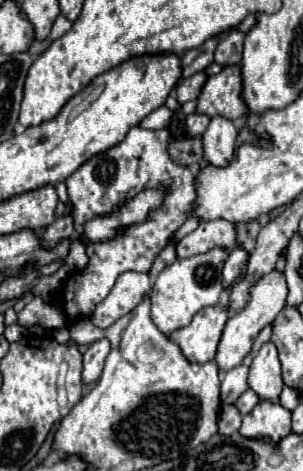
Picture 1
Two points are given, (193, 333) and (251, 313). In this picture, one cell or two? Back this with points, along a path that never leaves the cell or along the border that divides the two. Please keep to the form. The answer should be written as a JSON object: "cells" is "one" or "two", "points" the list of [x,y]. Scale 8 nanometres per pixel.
{"cells":"two","points":[[215,360],[219,348],[219,341],[221,341],[223,331],[225,330],[225,325],[229,320],[230,314]]}

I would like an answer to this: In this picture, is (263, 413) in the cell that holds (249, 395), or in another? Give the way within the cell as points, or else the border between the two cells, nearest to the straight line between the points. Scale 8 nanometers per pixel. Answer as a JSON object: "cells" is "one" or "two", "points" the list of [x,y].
{"cells":"two","points":[[242,416],[245,416],[247,413],[253,411],[253,409],[260,403],[260,400]]}

